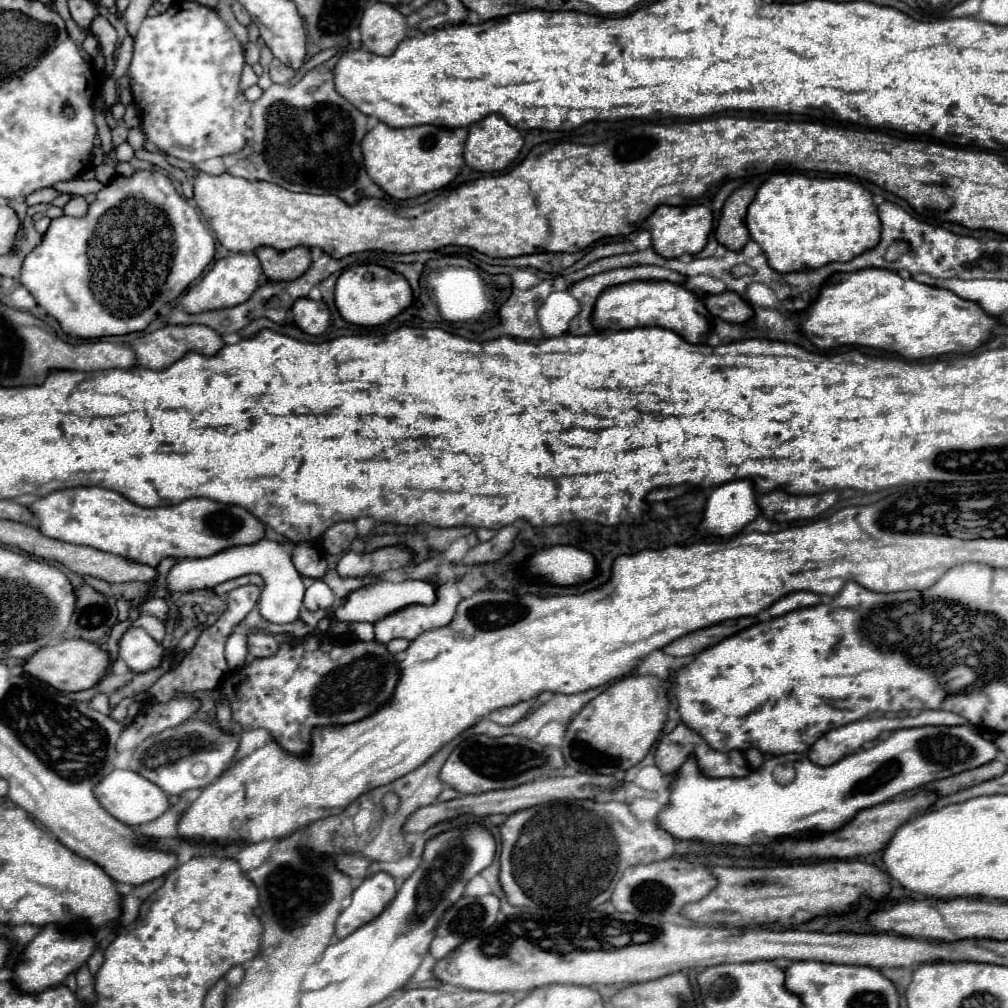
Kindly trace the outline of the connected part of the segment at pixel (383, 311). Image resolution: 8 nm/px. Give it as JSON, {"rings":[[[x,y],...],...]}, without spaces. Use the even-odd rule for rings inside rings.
{"rings":[[[377,264],[353,266],[345,270],[335,284],[334,302],[339,314],[347,322],[359,326],[379,326],[397,316],[401,310],[405,310],[411,304],[411,300],[413,294],[409,282],[401,274]]]}

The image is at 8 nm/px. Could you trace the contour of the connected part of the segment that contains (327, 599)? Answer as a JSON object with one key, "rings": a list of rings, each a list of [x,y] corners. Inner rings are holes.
{"rings":[[[315,580],[307,590],[305,590],[305,598],[303,598],[303,606],[307,610],[327,610],[335,604],[335,594],[333,590],[323,582],[323,580]]]}

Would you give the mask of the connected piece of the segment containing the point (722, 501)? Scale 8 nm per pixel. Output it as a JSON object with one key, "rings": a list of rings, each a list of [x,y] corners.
{"rings":[[[735,480],[713,488],[705,504],[701,528],[715,536],[739,534],[759,516],[757,494],[751,480]]]}

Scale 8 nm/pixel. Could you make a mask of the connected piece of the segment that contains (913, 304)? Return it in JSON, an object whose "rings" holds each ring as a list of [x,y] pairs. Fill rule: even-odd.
{"rings":[[[865,268],[857,272],[833,274],[817,292],[817,298],[803,312],[801,332],[823,350],[837,346],[867,346],[899,354],[907,360],[921,360],[941,354],[965,354],[981,346],[993,332],[997,318],[985,314],[975,302],[963,300],[949,290],[919,284],[913,278],[903,280],[899,274],[883,268]]]}

